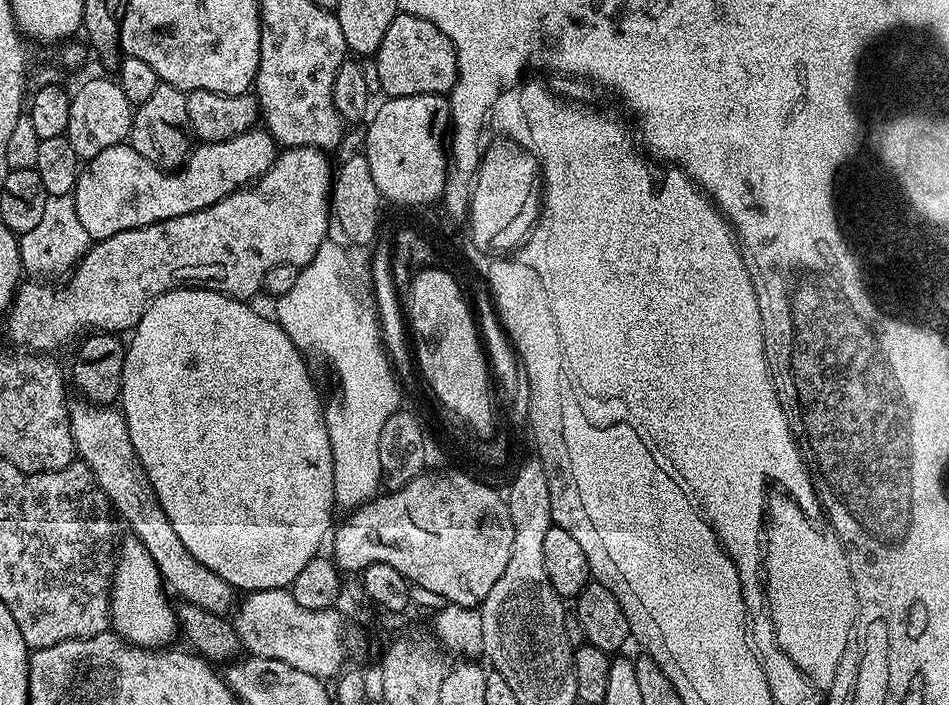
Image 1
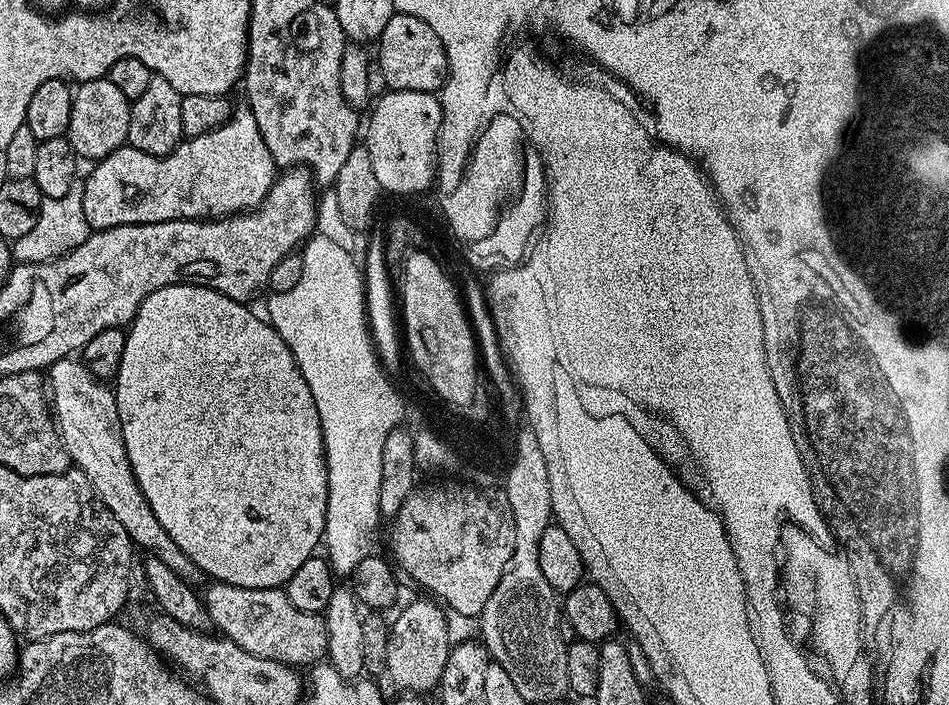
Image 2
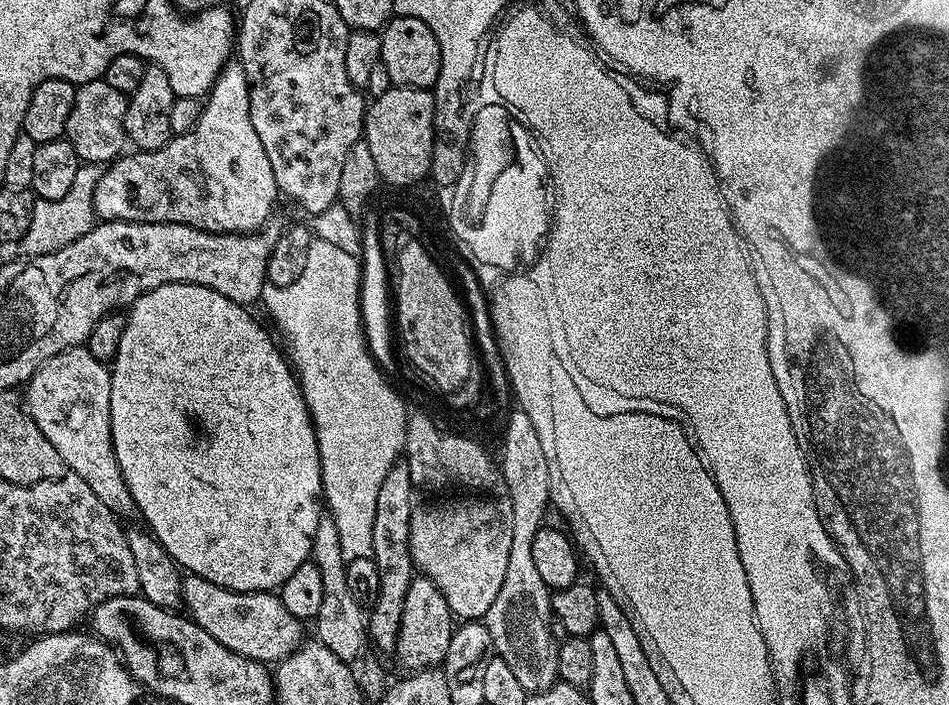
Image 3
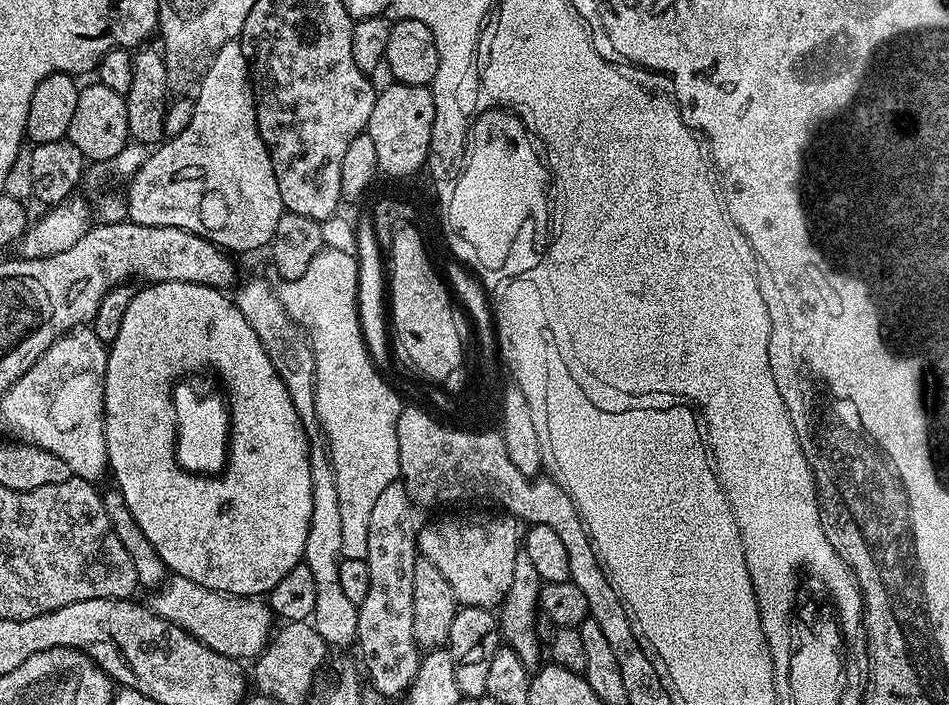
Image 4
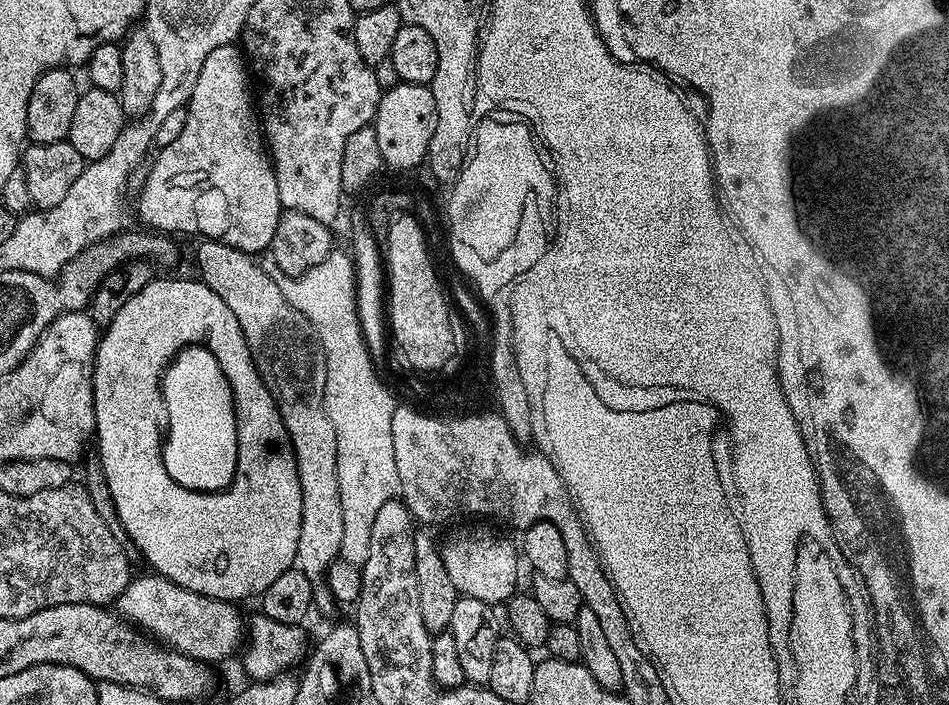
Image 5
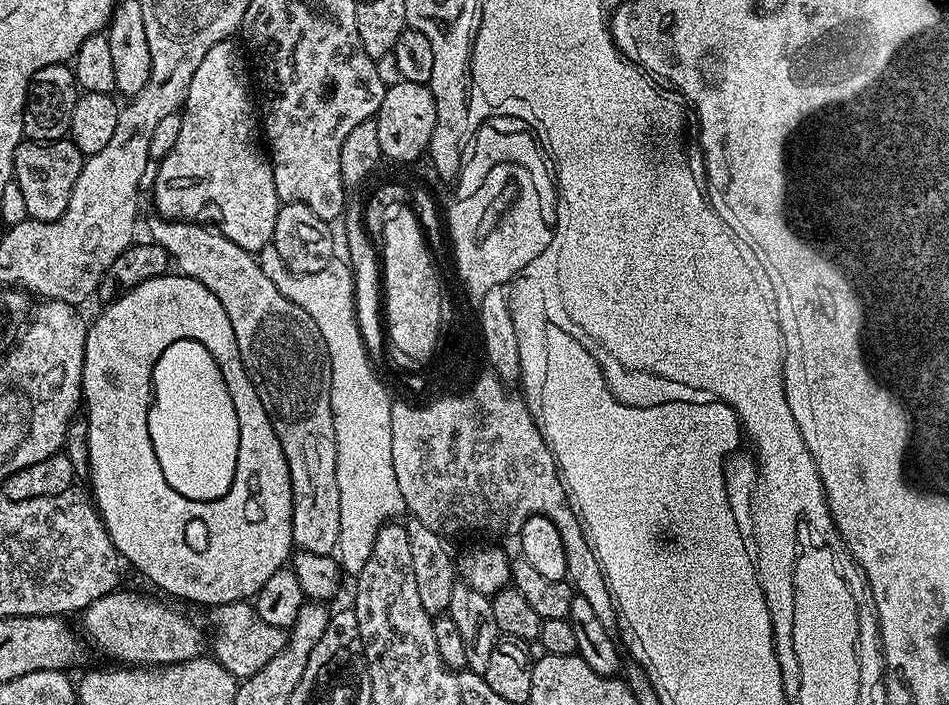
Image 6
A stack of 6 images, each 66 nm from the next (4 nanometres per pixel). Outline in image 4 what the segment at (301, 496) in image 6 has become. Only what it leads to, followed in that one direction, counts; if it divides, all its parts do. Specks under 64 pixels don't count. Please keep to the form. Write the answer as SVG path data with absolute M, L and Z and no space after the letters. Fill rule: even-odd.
M248 280L244 285L242 284L235 289L237 292L236 296L234 295L234 302L238 306L238 310L242 310L242 318L246 318L246 322L250 322L254 334L258 334L258 342L262 342L270 362L274 362L274 370L278 374L278 378L282 378L282 382L290 394L290 402L294 402L294 410L300 415L305 429L312 430L312 427L315 429L318 424L316 403L314 402L316 363L312 346L308 342L304 329L294 322L294 318L290 318L290 314L276 297L275 287L271 283L268 285L264 280ZM313 447L310 452L310 474L312 475L313 510L310 514L310 530L306 534L306 546L302 563L310 566L310 574L314 574L314 591L318 594L314 597L314 610L310 617L312 627L322 634L322 638L333 649L344 648L348 643L357 639L360 627L358 626L359 607L346 598L340 581L340 561L342 559L342 510L338 510L338 486L334 478L332 461L323 447Z

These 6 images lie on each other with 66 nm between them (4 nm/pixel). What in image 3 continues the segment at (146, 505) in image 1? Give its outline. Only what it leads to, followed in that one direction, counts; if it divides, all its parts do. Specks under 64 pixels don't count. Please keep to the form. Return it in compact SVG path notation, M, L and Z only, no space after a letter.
M88 347L67 348L62 354L50 358L26 385L28 391L28 405L26 411L32 421L50 438L50 446L62 454L66 462L68 472L71 475L82 478L98 499L102 506L106 506L117 517L133 515L136 512L136 504L132 500L130 490L126 486L126 478L120 473L118 458L114 454L112 445L112 423L110 422L110 386L112 385L112 374L109 365L105 361L94 358Z

